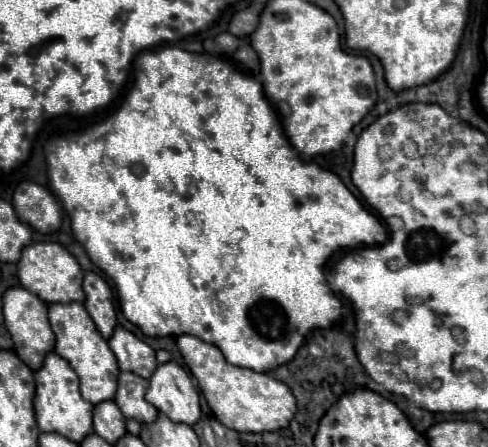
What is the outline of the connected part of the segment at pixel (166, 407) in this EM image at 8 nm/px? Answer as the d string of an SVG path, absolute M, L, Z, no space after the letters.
M173 361L163 363L155 369L149 379L145 399L171 421L193 425L201 417L197 387L185 369Z

